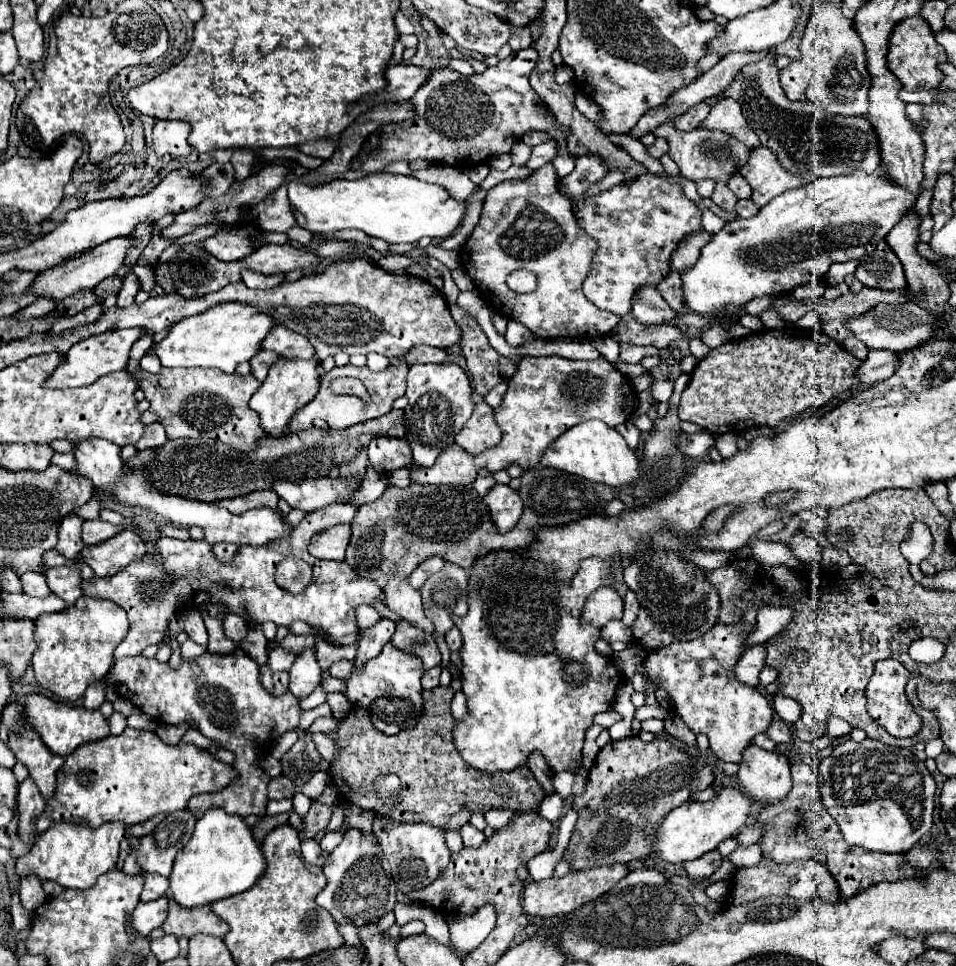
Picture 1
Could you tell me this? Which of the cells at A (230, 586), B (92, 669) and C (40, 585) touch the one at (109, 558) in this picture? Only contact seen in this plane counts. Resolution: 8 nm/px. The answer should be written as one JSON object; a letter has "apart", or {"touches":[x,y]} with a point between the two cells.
{"A":{"touches":[122,569]},"B":"apart","C":"apart"}

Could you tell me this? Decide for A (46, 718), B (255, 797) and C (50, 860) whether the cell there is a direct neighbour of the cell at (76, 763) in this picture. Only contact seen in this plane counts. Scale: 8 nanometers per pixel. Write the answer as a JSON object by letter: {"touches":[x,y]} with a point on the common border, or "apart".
{"A":{"touches":[86,743]},"B":{"touches":[219,790]},"C":{"touches":[85,823]}}

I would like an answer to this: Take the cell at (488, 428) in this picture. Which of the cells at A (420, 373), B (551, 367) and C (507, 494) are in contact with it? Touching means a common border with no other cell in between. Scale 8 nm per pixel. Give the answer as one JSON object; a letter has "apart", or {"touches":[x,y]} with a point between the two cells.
{"A":{"touches":[463,424]},"B":{"touches":[490,447]},"C":"apart"}

